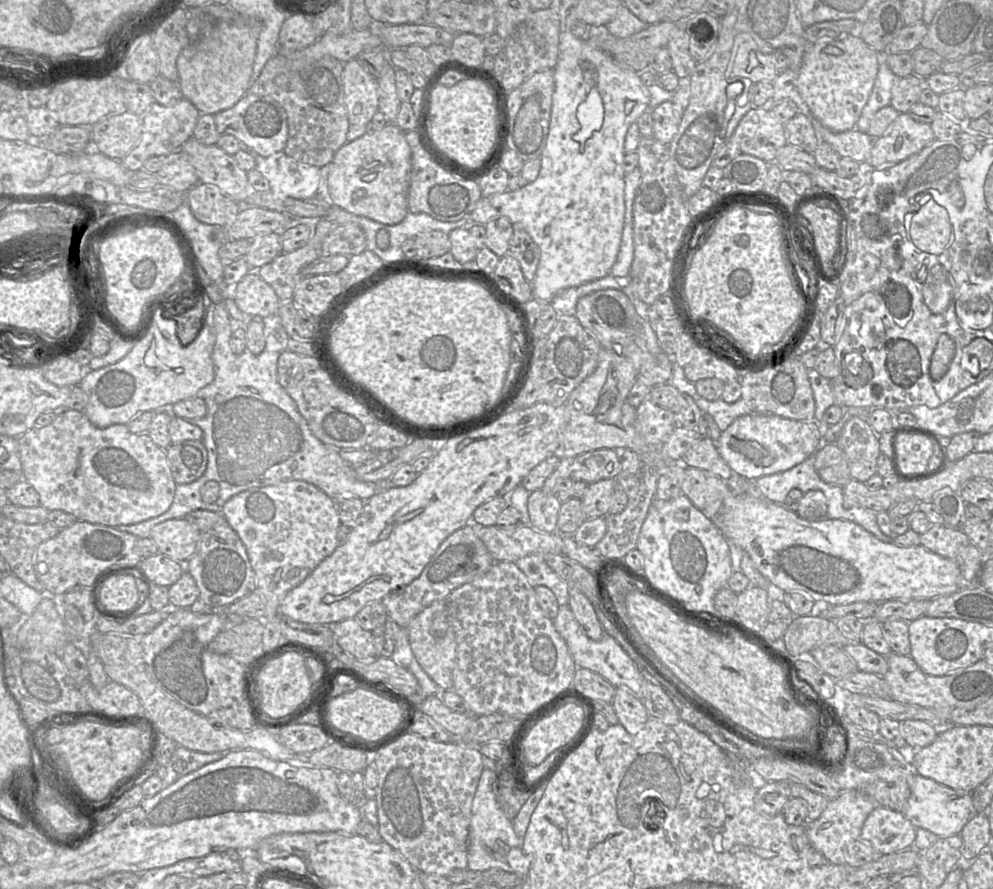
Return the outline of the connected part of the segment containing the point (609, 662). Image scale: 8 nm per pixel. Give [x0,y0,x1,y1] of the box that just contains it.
[553,605,642,699]

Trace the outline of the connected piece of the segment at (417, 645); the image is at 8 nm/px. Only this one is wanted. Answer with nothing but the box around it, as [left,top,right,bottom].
[407,599,456,691]

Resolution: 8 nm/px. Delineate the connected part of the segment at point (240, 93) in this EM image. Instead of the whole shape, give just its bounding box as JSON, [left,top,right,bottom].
[177,17,261,115]

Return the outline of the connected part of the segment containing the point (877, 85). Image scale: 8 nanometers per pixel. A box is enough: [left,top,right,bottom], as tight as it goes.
[855,61,900,132]

